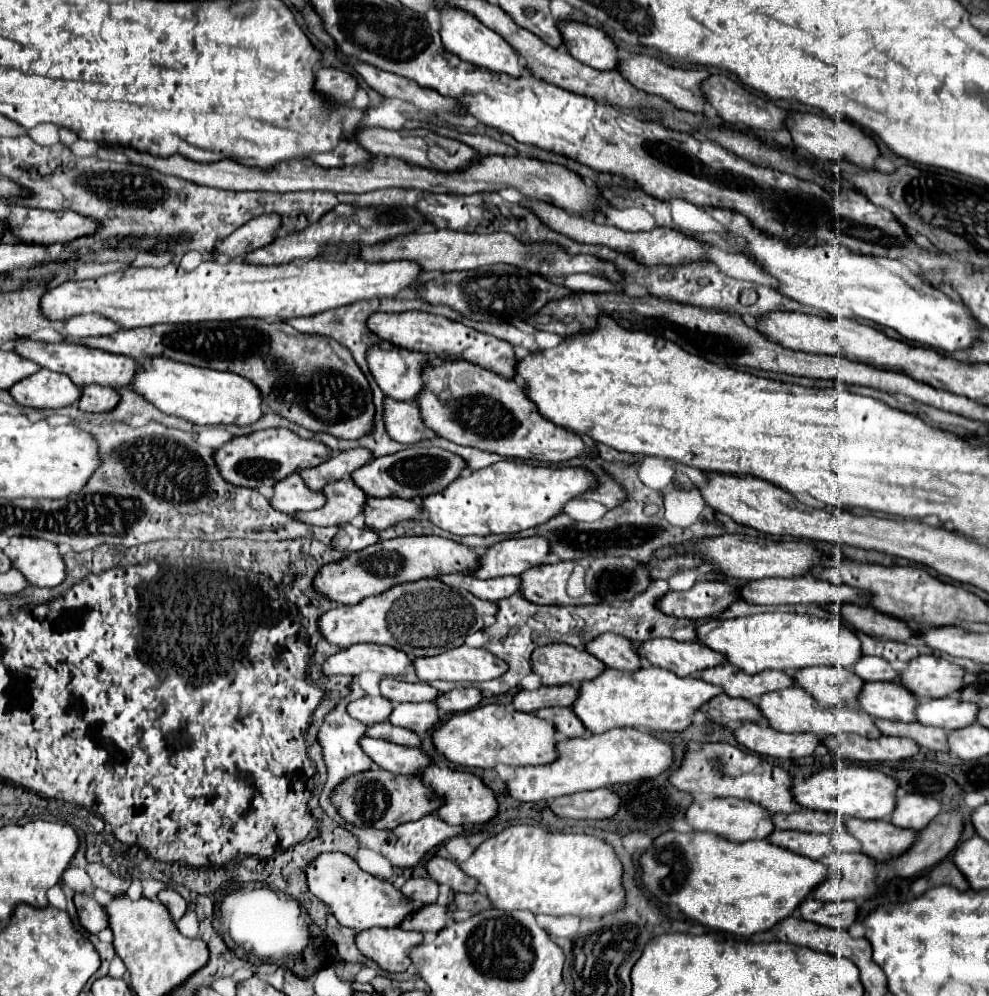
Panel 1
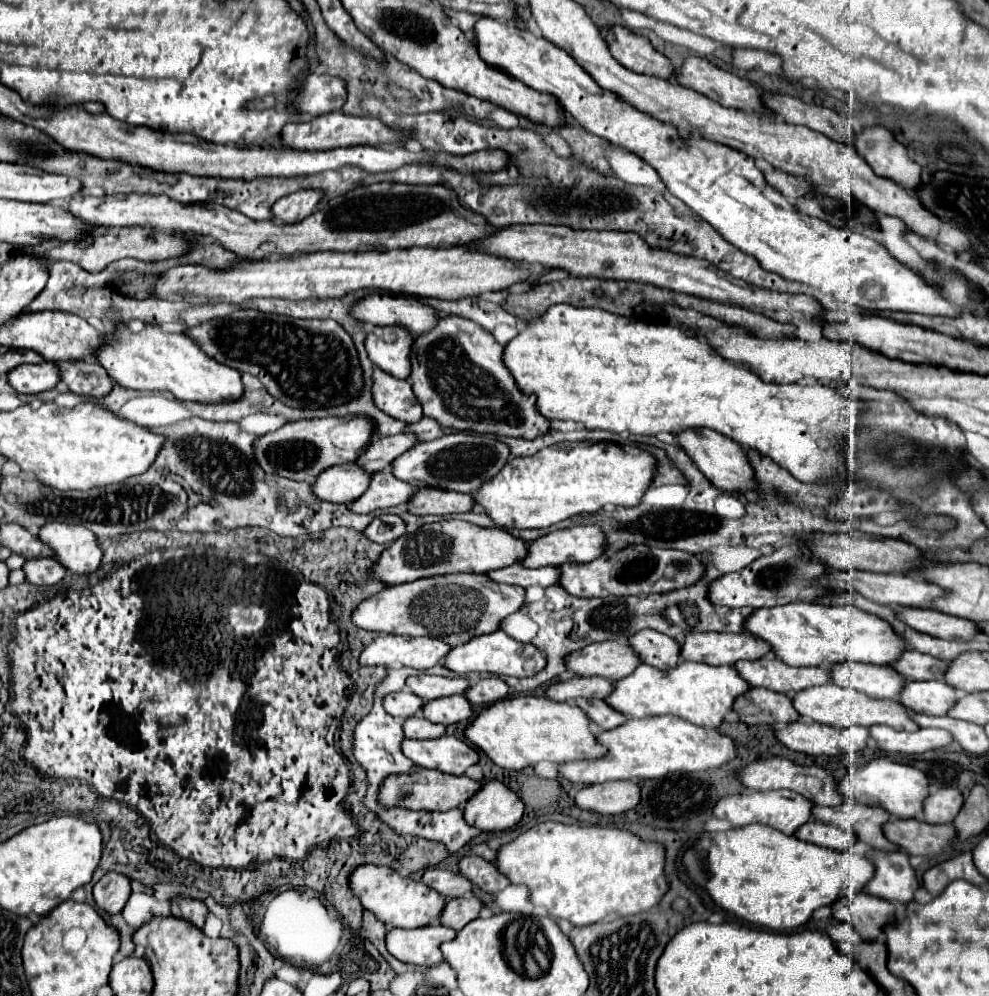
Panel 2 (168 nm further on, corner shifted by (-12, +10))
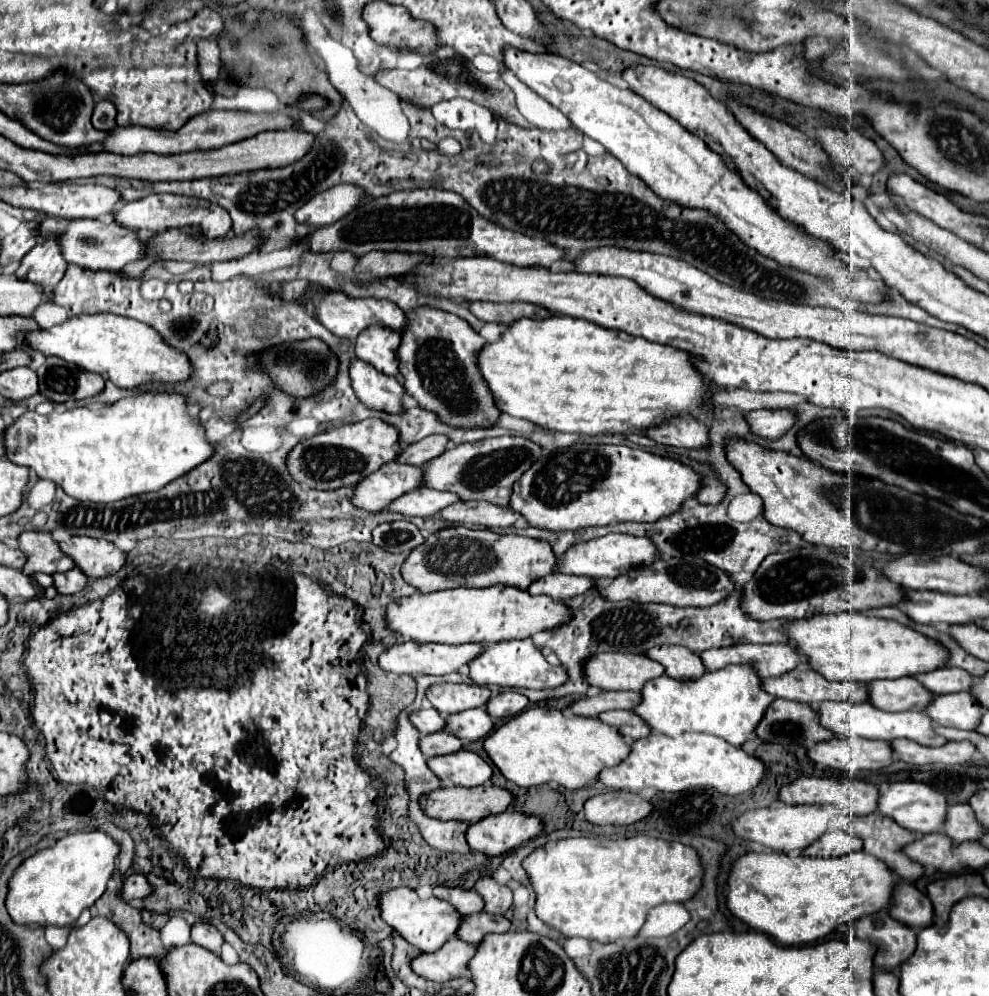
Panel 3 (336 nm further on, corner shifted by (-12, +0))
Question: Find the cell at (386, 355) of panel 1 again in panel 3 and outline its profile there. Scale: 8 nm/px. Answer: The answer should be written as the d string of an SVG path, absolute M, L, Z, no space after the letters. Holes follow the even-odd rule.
M367 327L357 337L355 355L357 359L371 363L379 373L397 375L399 373L399 355L397 349L401 345L401 335L389 327Z

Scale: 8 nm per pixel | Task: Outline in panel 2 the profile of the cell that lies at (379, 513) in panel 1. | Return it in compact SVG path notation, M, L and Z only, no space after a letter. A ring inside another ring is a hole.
M425 487L419 489L417 497L409 501L407 509L413 515L453 515L453 513L469 513L475 507L475 499L467 493L443 491Z

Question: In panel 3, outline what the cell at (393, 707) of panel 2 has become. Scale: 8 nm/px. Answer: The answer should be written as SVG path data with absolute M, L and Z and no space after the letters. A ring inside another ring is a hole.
M423 707L419 711L413 711L409 713L409 721L417 727L417 731L421 735L427 735L427 733L435 733L435 731L441 731L445 727L445 719L437 713L437 709L433 707Z

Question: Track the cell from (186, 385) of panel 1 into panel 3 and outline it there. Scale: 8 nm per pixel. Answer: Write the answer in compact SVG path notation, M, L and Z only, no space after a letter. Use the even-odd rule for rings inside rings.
M111 313L77 315L51 329L33 331L25 337L25 341L33 351L41 351L45 355L57 355L85 371L99 373L105 379L111 379L121 389L135 389L153 383L175 385L175 383L189 381L189 377L195 371L189 357L183 351L169 347L161 339L161 335L153 331L153 327Z

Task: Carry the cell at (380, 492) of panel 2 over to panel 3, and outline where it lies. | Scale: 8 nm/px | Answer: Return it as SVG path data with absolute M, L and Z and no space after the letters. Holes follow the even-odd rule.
M419 487L419 491L409 491L409 495L401 495L401 499L395 499L389 503L387 511L401 513L405 517L433 517L437 515L443 507L459 501L455 493L447 491L435 491L427 487Z

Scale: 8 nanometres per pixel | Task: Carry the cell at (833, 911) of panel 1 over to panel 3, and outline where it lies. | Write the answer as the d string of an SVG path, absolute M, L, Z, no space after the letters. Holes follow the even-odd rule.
M887 911L863 915L851 925L855 927L857 939L869 941L877 947L873 965L885 971L893 971L915 951L915 931L889 917Z

